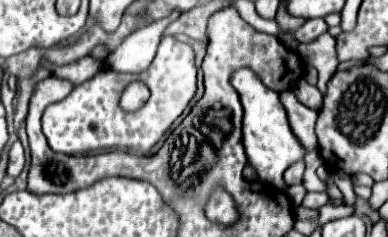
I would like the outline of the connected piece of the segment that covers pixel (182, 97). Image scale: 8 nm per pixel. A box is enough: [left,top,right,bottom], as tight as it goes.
[43,36,197,155]

